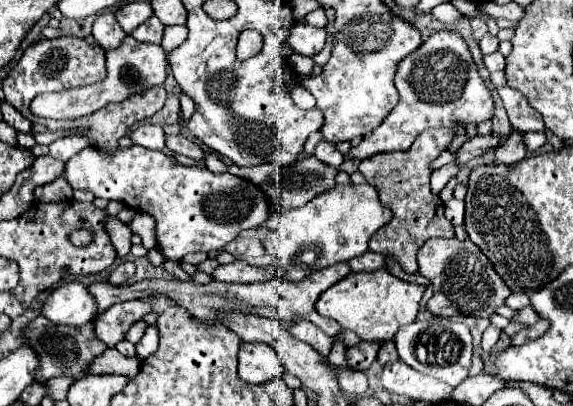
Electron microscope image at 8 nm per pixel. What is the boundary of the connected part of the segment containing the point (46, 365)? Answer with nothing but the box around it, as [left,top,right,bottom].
[21,316,105,380]

